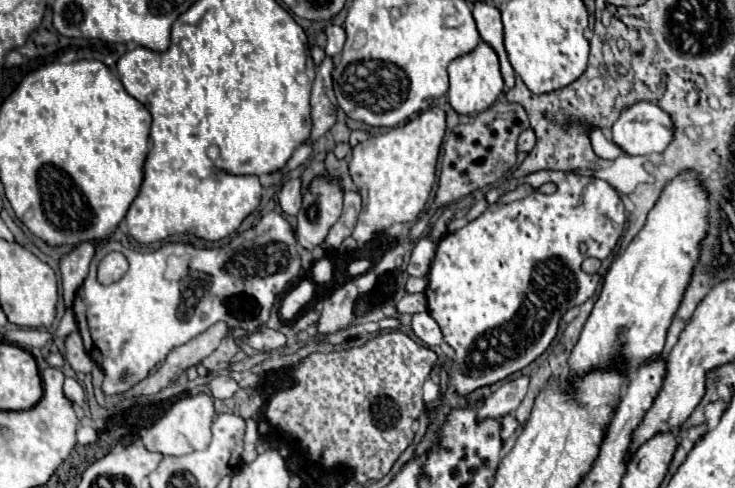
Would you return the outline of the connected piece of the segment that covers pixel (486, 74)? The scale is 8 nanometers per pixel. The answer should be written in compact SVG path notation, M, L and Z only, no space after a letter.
M480 42L472 52L452 60L448 66L449 89L448 102L458 114L474 114L490 108L504 90L504 80L500 74L498 54L486 42Z

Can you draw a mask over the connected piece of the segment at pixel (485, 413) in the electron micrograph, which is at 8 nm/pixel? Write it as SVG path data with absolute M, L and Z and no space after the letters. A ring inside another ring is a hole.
M520 376L510 382L504 382L490 398L486 398L484 408L478 410L478 420L500 418L504 414L514 412L520 406L522 398L526 396L528 382L530 382L530 376Z

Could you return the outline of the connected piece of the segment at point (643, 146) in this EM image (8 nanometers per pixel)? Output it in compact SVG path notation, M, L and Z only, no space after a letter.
M652 102L632 104L612 126L612 142L630 156L664 152L672 134L670 116Z

